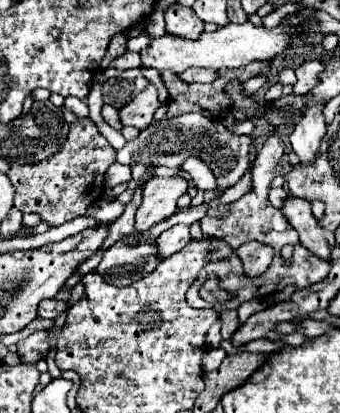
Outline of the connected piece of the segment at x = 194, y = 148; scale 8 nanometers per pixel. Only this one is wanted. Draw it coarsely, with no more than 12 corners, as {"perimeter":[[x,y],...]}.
{"perimeter":[[199,113],[153,121],[117,163],[209,165],[217,189],[249,169],[253,135]]}

